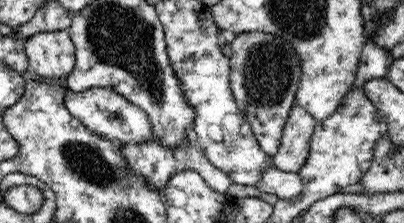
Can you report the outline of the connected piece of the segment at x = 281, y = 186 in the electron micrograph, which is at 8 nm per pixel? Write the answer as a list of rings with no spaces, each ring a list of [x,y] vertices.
[[[270,163],[264,172],[260,172],[256,188],[262,193],[276,195],[278,199],[291,200],[301,194],[303,183],[297,172],[286,172]]]

